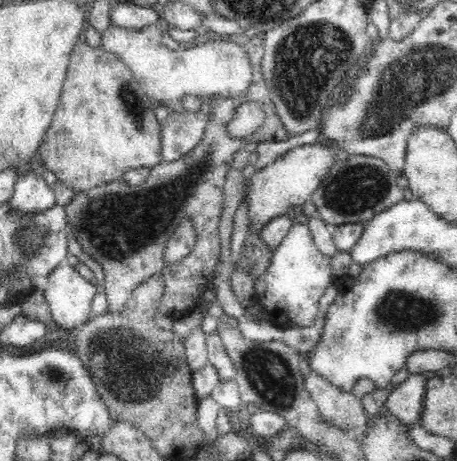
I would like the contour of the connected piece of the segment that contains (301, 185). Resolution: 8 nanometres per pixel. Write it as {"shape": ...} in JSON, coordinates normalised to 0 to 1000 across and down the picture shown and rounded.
{"shape":[[[702,308],[652,317],[562,371],[540,408],[545,503],[575,501],[597,475],[628,464],[635,451],[674,440],[681,421],[702,403],[720,364],[737,351],[740,343],[729,334],[731,323]]]}

